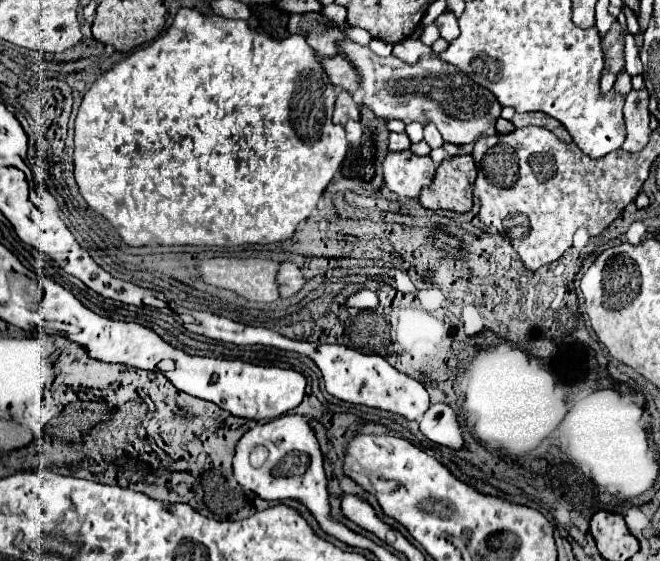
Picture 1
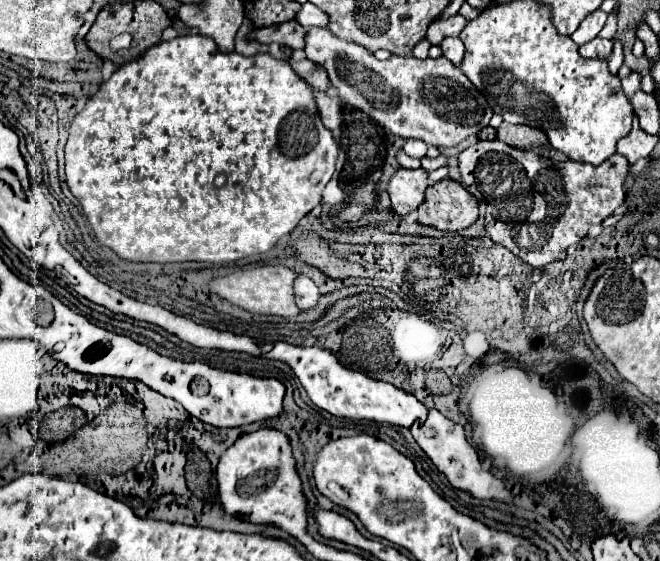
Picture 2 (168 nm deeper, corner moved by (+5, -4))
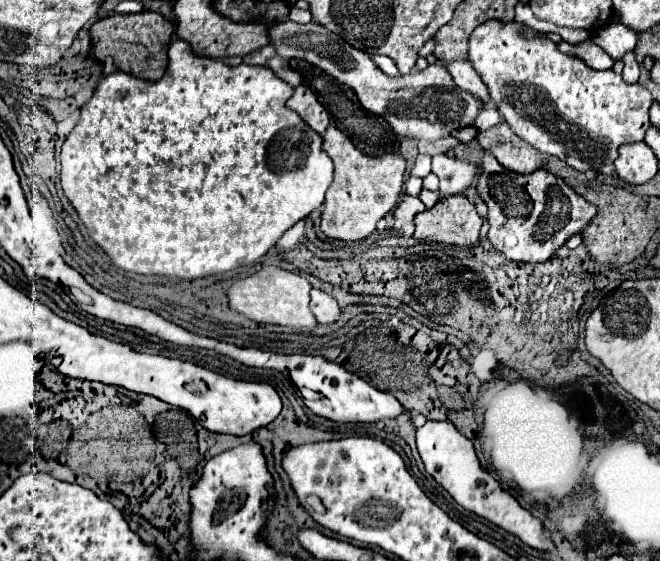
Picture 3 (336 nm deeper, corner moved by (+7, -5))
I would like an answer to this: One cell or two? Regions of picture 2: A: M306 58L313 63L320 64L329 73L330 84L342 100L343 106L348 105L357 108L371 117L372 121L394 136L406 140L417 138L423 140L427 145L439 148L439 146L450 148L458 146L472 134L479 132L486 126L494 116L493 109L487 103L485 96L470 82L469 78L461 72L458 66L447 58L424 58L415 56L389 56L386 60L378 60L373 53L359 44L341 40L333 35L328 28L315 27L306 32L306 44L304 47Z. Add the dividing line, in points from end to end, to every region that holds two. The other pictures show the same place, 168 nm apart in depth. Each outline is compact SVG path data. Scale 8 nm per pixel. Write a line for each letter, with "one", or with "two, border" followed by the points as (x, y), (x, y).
A: one

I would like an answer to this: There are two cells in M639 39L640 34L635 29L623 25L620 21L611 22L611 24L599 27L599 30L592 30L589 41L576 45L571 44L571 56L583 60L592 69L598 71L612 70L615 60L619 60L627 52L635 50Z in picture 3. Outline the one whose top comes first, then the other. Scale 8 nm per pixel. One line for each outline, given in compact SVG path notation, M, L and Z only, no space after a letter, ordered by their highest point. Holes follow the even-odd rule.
M620 21L592 30L590 40L603 48L613 60L619 60L632 50L635 50L640 34L635 29L623 25Z
M593 40L576 45L571 44L571 56L583 60L589 67L598 71L612 70L613 63L615 63L615 60L603 48L596 45Z

